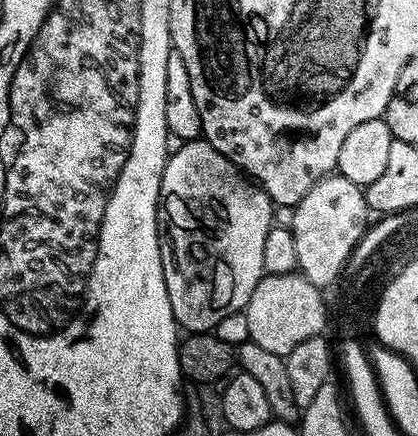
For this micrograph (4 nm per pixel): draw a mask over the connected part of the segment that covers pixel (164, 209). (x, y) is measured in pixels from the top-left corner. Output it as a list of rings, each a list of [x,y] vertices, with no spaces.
[[[205,139],[185,142],[180,147],[180,151],[167,156],[158,196],[158,242],[162,256],[164,283],[168,287],[168,303],[172,303],[172,315],[187,334],[211,332],[216,327],[216,323],[220,323],[220,319],[245,310],[252,291],[256,291],[256,283],[260,283],[264,276],[262,271],[264,267],[264,238],[276,224],[274,212],[276,212],[276,206],[270,196],[262,190],[262,186],[247,177],[234,162],[224,159],[224,155],[220,155],[220,151],[216,151],[216,147],[209,145]]]

